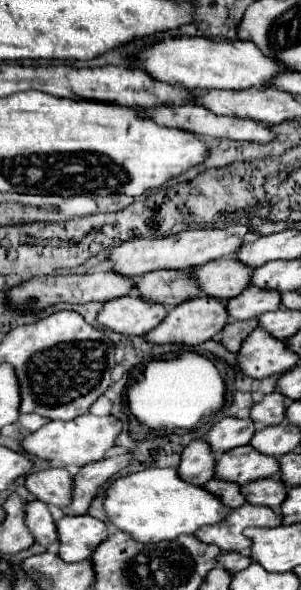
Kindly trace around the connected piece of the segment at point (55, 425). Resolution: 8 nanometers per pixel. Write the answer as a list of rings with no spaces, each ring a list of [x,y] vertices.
[[[83,414],[75,420],[51,420],[37,432],[23,438],[23,448],[31,456],[39,456],[43,460],[49,460],[53,466],[85,466],[97,460],[103,460],[107,452],[115,446],[117,436],[121,434],[123,424],[115,416],[95,416],[95,414]]]

